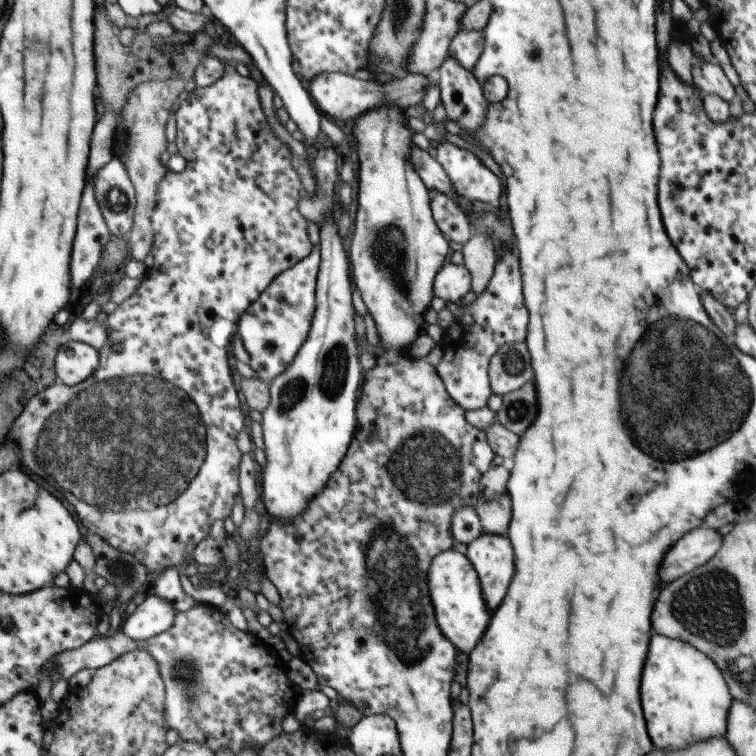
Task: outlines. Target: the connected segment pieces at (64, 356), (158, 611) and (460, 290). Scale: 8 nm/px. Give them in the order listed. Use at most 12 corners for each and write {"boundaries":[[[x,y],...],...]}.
{"boundaries":[[[67,339],[55,359],[57,379],[75,388],[98,368],[98,350]],[[148,592],[124,616],[132,640],[158,636],[174,624],[174,606]],[[447,262],[432,284],[434,296],[457,302],[471,290],[464,265]]]}

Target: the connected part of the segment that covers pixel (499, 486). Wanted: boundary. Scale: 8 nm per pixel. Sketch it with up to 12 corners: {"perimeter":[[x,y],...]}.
{"perimeter":[[492,466],[480,480],[475,510],[483,532],[507,536],[508,468]]}

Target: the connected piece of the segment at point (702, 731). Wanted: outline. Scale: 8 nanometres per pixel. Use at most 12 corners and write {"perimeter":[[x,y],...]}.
{"perimeter":[[652,634],[640,694],[655,749],[726,735],[706,654]]}

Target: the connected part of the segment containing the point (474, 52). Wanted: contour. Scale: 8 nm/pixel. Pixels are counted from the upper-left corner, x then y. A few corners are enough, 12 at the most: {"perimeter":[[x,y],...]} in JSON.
{"perimeter":[[461,30],[448,46],[458,66],[474,72],[484,49],[482,30]]}

